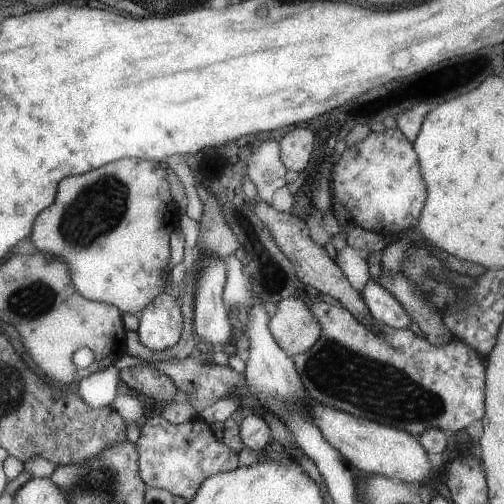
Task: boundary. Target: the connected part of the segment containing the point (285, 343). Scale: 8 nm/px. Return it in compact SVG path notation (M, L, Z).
M288 298L278 304L276 314L270 318L269 330L280 348L290 357L307 352L315 346L322 334L322 322L306 303Z

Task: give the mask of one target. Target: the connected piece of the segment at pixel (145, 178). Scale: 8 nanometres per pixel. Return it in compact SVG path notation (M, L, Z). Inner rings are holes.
M122 158L122 160L110 162L106 166L100 166L98 170L92 170L88 174L72 176L72 178L64 178L64 180L60 181L54 204L48 206L48 210L44 210L44 214L40 214L40 220L36 222L36 230L32 230L30 238L32 238L31 241L38 251L62 257L67 262L76 290L79 290L81 295L92 301L100 301L120 307L124 314L128 312L138 316L141 310L150 305L164 290L164 284L166 284L164 272L166 272L168 254L170 254L170 234L176 230L176 224L180 224L181 215L181 212L178 212L177 203L172 200L170 184L166 180L166 170L158 162L138 160L137 158Z

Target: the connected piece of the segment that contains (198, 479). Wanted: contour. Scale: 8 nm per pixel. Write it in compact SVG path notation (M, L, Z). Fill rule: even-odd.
M161 416L149 418L141 427L135 446L139 451L139 473L148 487L170 491L187 501L202 488L208 477L238 468L238 453L225 442L220 442L203 418L192 419L179 425Z

